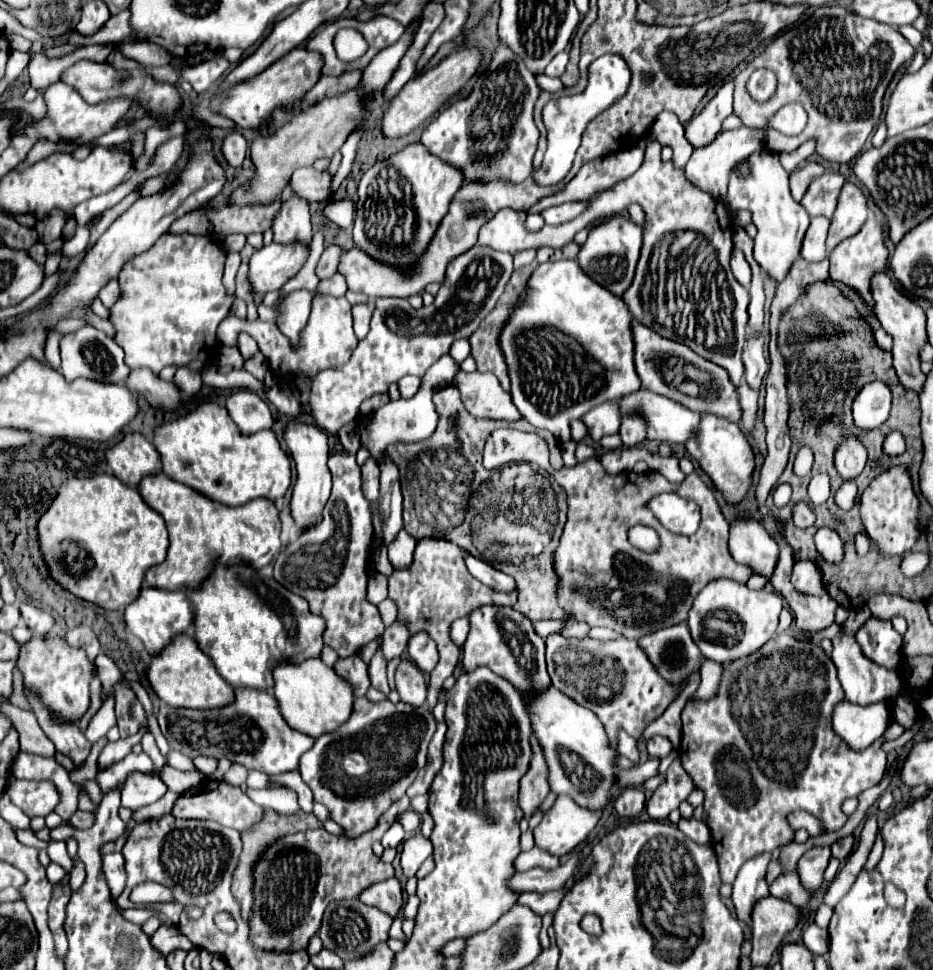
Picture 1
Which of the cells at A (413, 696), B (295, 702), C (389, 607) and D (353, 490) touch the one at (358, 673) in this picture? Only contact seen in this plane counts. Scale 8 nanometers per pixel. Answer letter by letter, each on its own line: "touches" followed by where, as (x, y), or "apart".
A: apart
B: touches (344, 681)
C: apart
D: touches (348, 656)

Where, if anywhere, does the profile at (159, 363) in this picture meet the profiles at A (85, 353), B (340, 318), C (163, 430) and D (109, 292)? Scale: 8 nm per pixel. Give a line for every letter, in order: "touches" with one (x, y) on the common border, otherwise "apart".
A: touches (123, 352)
B: touches (218, 328)
C: apart
D: touches (118, 293)

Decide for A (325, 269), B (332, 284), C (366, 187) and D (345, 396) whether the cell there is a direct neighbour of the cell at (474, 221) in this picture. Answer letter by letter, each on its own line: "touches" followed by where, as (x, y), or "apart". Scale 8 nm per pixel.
A: touches (339, 260)
B: touches (343, 278)
C: touches (421, 251)
D: touches (455, 258)

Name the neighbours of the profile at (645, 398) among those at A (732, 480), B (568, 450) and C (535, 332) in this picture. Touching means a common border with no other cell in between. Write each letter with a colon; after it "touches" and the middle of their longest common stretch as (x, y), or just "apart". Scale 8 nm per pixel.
A: touches (694, 432)
B: apart
C: touches (628, 394)

